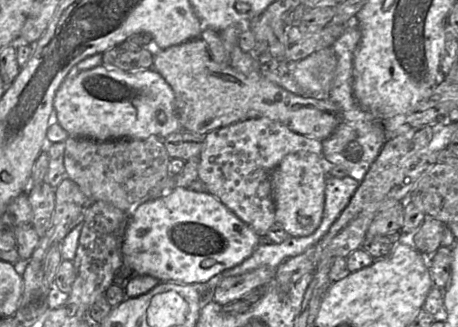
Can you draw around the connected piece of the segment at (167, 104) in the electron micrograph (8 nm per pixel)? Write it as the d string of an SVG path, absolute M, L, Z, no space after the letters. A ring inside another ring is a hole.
M99 65L67 77L57 90L54 119L69 136L99 141L163 139L181 130L172 88L153 68L123 71Z

